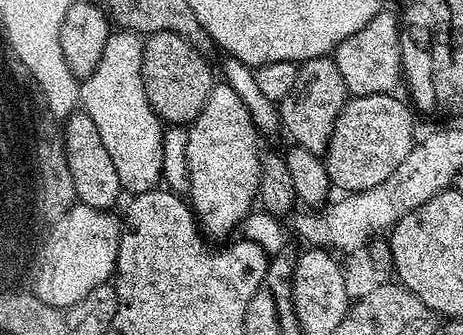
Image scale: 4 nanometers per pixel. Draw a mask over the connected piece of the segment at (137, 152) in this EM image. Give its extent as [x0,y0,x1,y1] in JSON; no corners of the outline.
[80,31,164,194]

